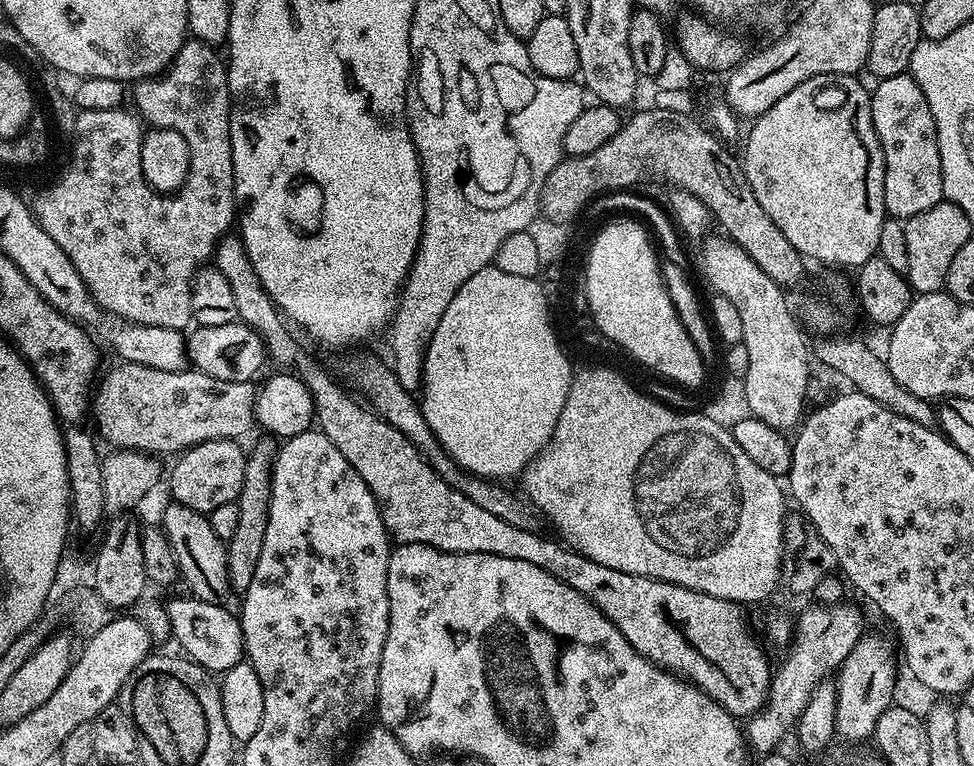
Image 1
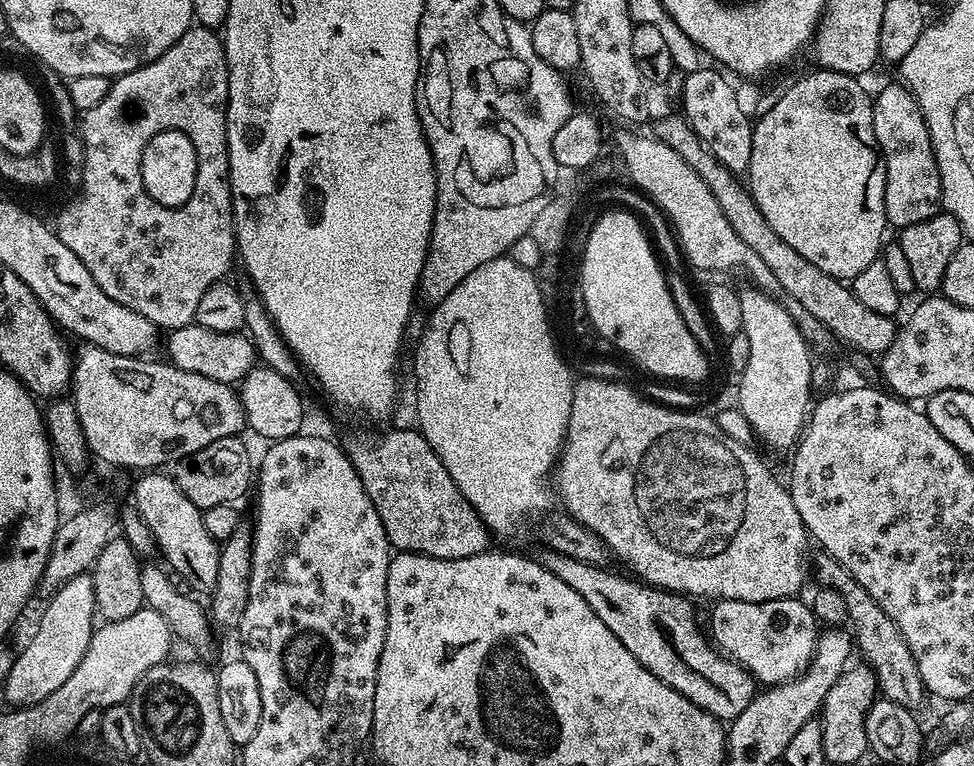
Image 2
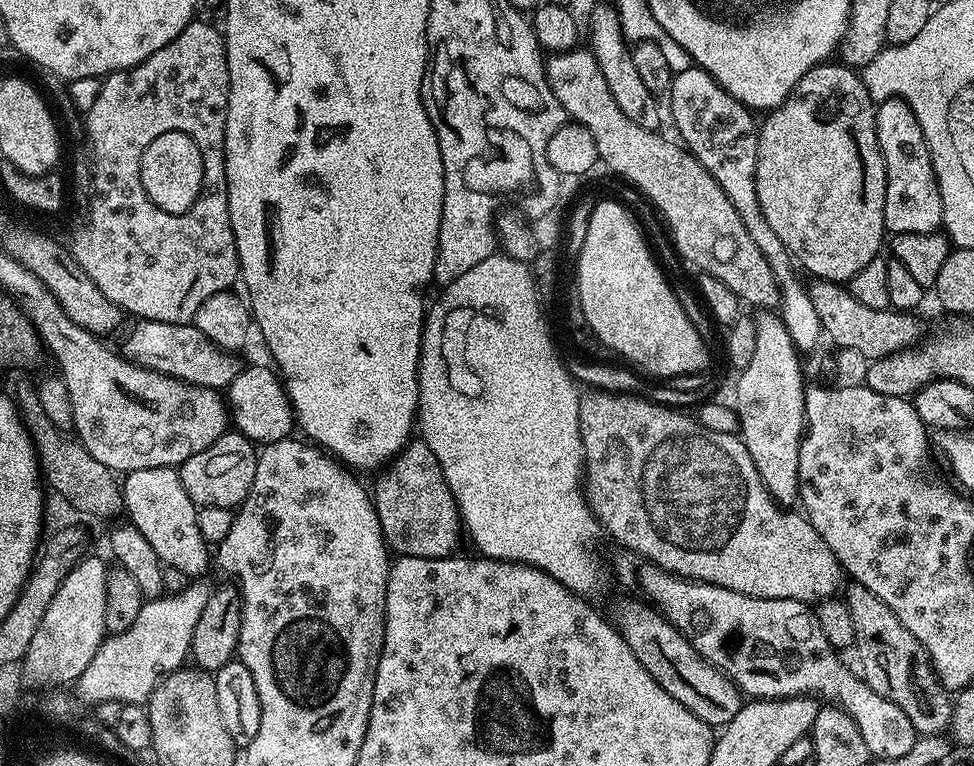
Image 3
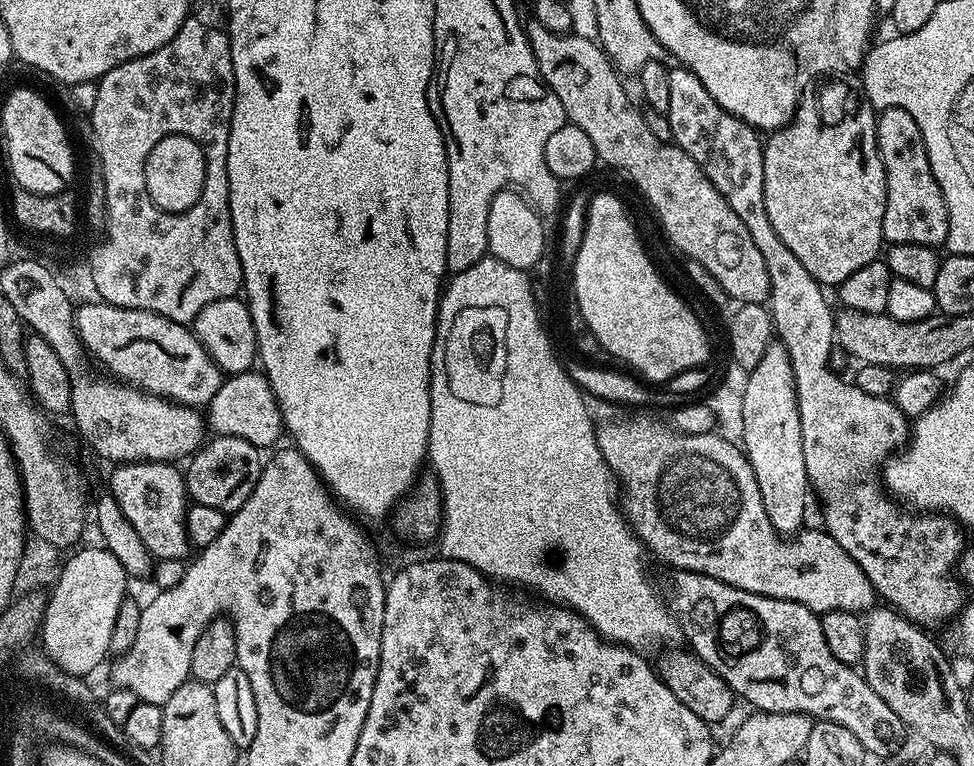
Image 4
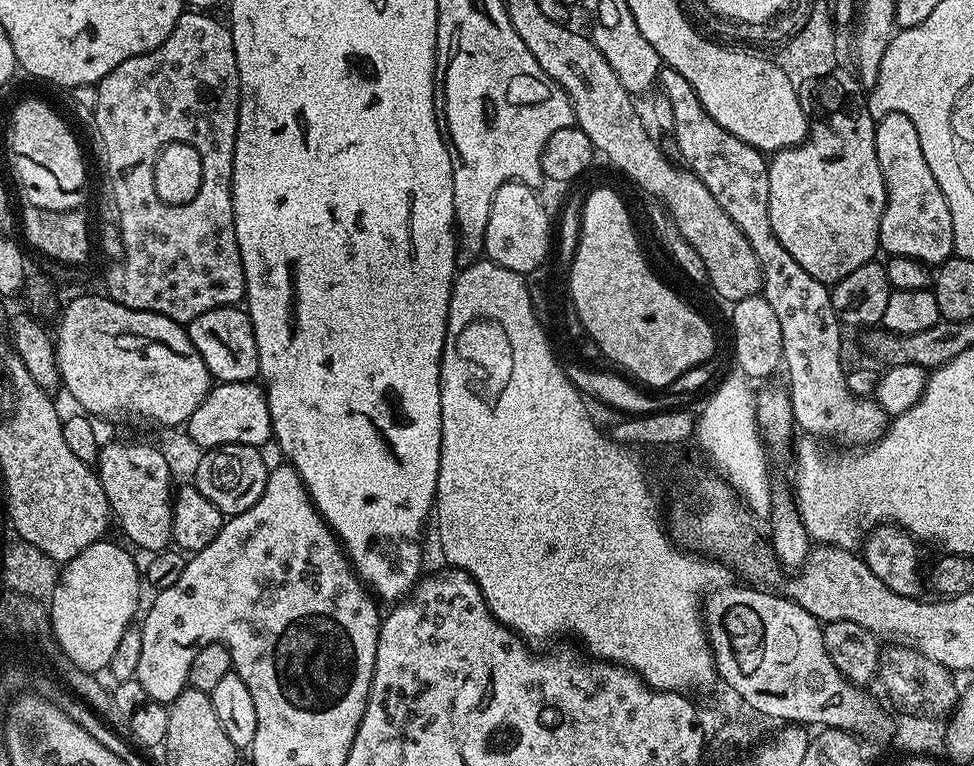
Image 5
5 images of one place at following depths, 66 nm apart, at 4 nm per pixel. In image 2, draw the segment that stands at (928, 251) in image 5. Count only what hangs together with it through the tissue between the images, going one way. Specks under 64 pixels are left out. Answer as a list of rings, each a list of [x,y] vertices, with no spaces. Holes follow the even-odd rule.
[[[903,83],[888,84],[872,100],[872,121],[874,134],[884,158],[886,190],[884,209],[888,224],[899,230],[914,226],[916,222],[926,222],[926,218],[941,211],[940,175],[938,162],[932,149],[930,130],[926,118],[910,89]]]

